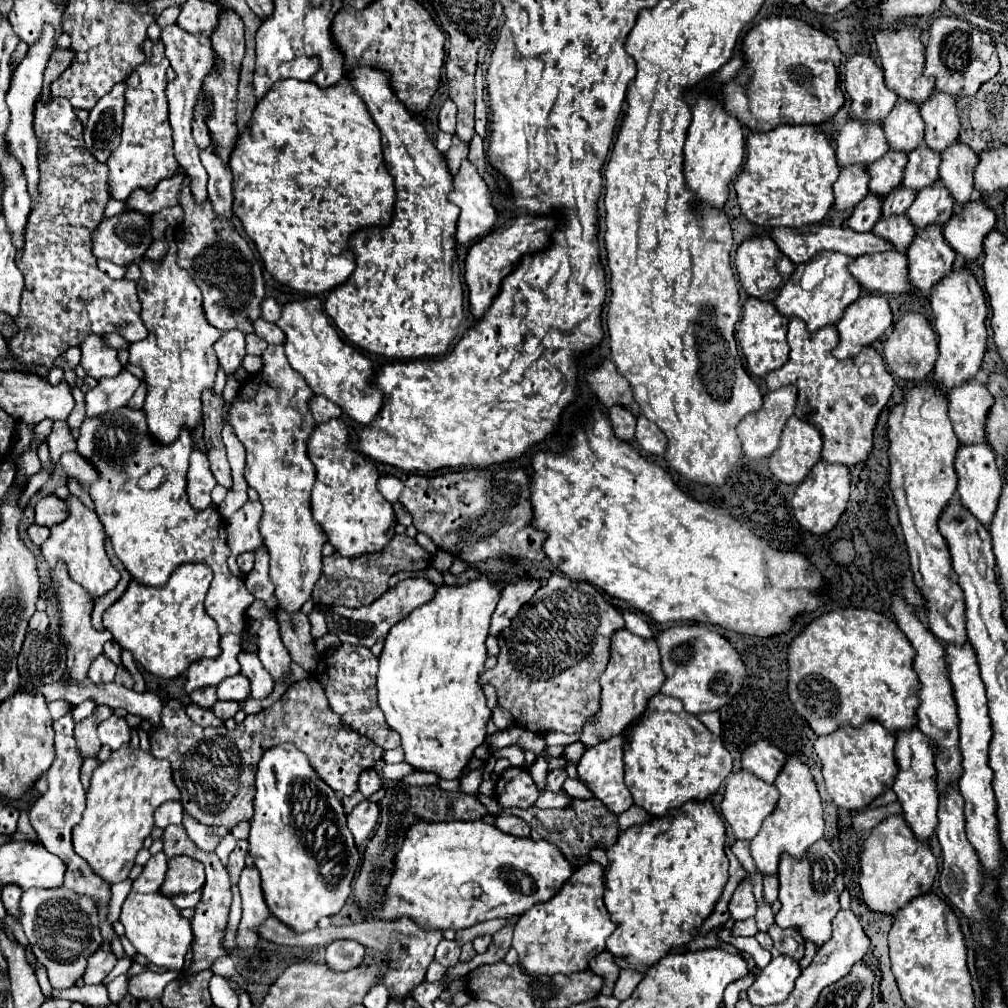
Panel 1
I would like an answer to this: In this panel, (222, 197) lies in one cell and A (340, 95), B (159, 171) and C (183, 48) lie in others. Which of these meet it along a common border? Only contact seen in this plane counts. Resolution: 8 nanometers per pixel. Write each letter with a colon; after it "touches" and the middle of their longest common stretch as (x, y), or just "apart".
A: touches (232, 186)
B: apart
C: touches (206, 174)

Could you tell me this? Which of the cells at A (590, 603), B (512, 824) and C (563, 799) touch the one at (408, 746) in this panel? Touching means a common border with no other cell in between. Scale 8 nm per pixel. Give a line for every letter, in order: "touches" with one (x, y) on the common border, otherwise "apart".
A: touches (479, 676)
B: apart
C: apart

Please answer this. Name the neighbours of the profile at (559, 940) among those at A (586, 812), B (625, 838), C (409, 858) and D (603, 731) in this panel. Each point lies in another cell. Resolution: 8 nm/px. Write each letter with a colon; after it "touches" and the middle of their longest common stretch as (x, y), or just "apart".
A: touches (582, 864)
B: touches (607, 910)
C: touches (549, 898)
D: apart

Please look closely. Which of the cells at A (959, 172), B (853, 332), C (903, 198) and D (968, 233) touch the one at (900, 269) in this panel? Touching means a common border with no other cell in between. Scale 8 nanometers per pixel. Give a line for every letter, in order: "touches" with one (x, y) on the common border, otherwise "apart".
A: apart
B: touches (880, 292)
C: apart
D: apart

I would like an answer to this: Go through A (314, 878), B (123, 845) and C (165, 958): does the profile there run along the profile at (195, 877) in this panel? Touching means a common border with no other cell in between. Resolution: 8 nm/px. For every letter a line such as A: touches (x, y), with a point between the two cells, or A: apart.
A: apart
B: apart
C: touches (163, 895)

